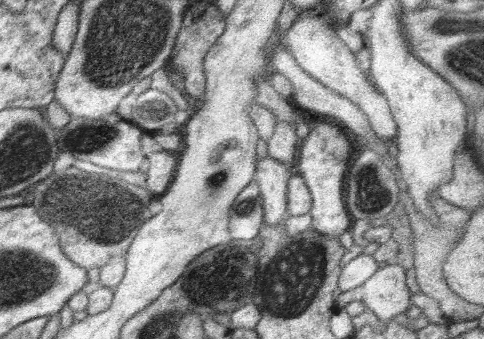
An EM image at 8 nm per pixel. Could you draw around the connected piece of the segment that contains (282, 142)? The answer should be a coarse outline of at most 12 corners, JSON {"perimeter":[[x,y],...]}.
{"perimeter":[[276,118],[268,156],[290,166],[300,138],[294,124]]}

